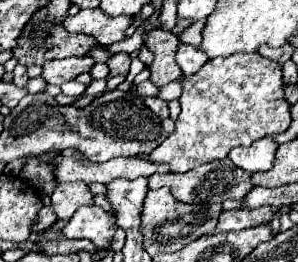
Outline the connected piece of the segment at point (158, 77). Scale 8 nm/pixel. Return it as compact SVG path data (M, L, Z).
M154 30L154 32L146 34L146 46L154 54L150 80L158 88L162 88L164 84L168 84L168 82L176 80L178 76L182 76L182 70L174 60L178 44L180 44L180 40L168 30Z

